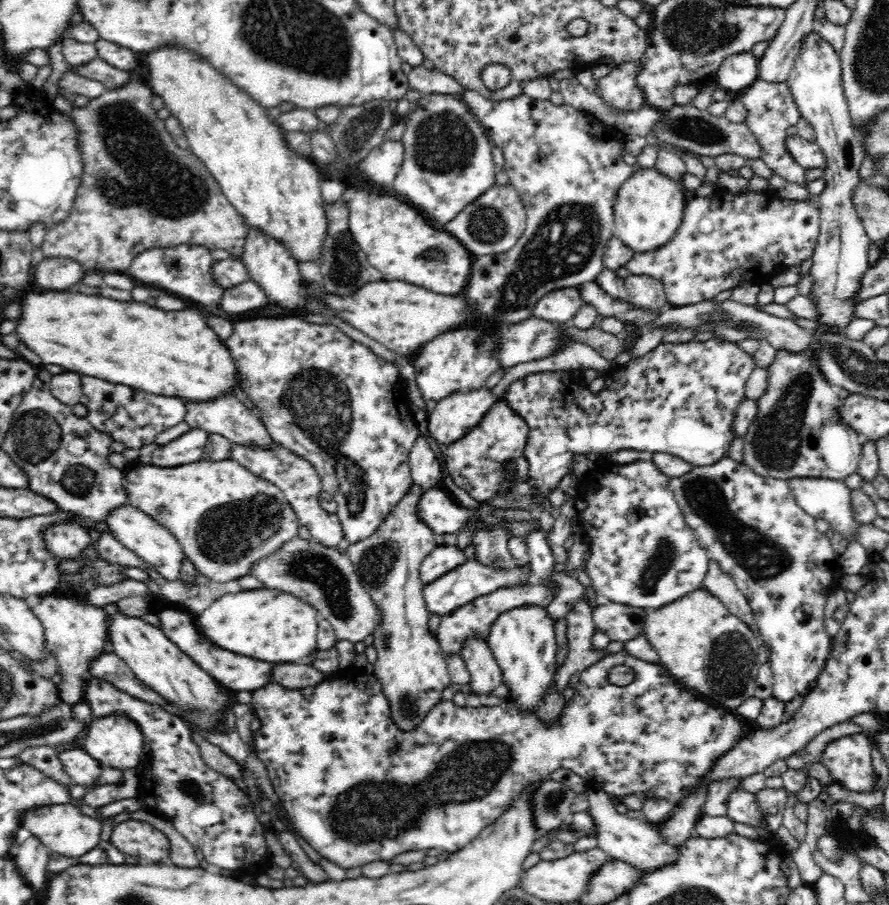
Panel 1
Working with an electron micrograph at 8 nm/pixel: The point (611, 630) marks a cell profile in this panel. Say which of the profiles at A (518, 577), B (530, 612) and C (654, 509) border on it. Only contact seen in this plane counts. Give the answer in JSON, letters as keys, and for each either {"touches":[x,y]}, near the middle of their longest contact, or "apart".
{"A":"apart","B":"apart","C":{"touches":[624,604]}}

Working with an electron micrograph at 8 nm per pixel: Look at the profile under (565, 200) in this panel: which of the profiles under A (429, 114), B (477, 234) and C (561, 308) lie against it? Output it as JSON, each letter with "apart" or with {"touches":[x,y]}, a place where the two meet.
{"A":{"touches":[476,119]},"B":{"touches":[524,228]},"C":{"touches":[547,293]}}

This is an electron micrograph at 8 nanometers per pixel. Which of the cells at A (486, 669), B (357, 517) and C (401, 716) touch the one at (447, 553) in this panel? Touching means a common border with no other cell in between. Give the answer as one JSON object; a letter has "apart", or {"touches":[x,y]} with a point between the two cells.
{"A":"apart","B":"apart","C":{"touches":[421,563]}}

